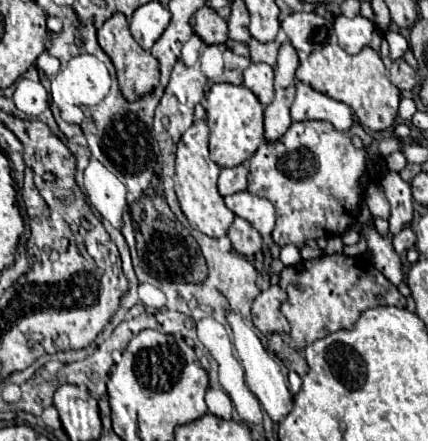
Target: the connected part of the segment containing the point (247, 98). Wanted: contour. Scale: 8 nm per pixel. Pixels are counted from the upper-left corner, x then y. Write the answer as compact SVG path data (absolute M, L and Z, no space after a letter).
M214 83L206 95L206 123L210 127L210 157L220 167L234 167L252 157L264 143L264 107L244 85Z

